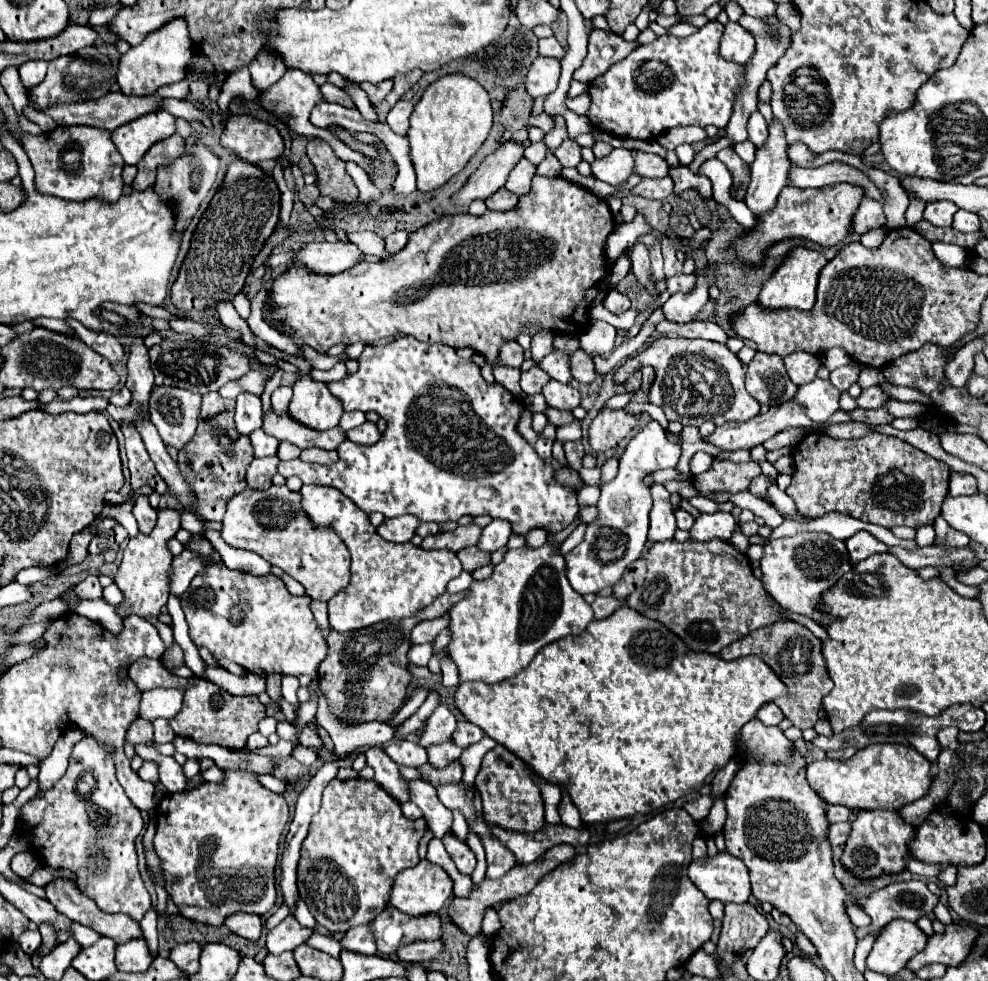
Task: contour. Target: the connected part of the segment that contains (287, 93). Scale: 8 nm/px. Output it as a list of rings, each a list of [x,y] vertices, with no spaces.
[[[287,70],[285,76],[283,76],[277,84],[273,84],[269,90],[265,90],[265,92],[261,94],[261,106],[263,106],[263,108],[267,108],[267,110],[275,110],[277,114],[289,114],[289,116],[291,116],[291,120],[289,120],[289,128],[293,128],[295,132],[299,132],[299,134],[303,134],[303,136],[307,136],[307,138],[313,136],[313,138],[319,137],[326,140],[341,160],[345,162],[353,161],[358,164],[373,181],[373,173],[375,169],[368,158],[359,152],[351,150],[347,145],[343,144],[343,142],[335,138],[328,129],[317,128],[317,126],[314,126],[309,122],[309,112],[311,112],[311,108],[313,108],[315,104],[323,102],[323,100],[325,100],[325,98],[323,98],[321,90],[319,90],[319,86],[313,82],[311,76],[303,74],[301,70]]]

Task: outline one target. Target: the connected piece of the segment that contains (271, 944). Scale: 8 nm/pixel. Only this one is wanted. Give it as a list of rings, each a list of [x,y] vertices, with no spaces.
[[[287,916],[273,930],[267,932],[267,950],[271,954],[281,954],[287,950],[295,950],[313,934],[311,928],[301,926],[295,916]]]

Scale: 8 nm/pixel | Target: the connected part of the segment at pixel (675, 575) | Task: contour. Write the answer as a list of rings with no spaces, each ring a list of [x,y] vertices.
[[[725,540],[655,542],[647,552],[645,582],[639,590],[635,590],[627,598],[627,606],[651,620],[663,622],[663,626],[669,628],[671,632],[675,632],[675,636],[679,636],[689,646],[691,652],[707,652],[707,654],[719,654],[725,646],[733,644],[735,640],[741,640],[755,628],[781,620],[781,616],[777,612],[779,604],[765,596],[763,582],[753,576],[749,558],[745,554],[741,554],[739,550],[735,550]]]

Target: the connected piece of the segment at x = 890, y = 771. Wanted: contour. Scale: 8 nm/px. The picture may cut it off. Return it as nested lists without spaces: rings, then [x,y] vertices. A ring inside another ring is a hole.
[[[871,744],[857,750],[853,760],[821,760],[807,766],[811,788],[829,804],[841,804],[851,812],[859,810],[899,810],[923,798],[931,786],[931,762],[903,744]]]

